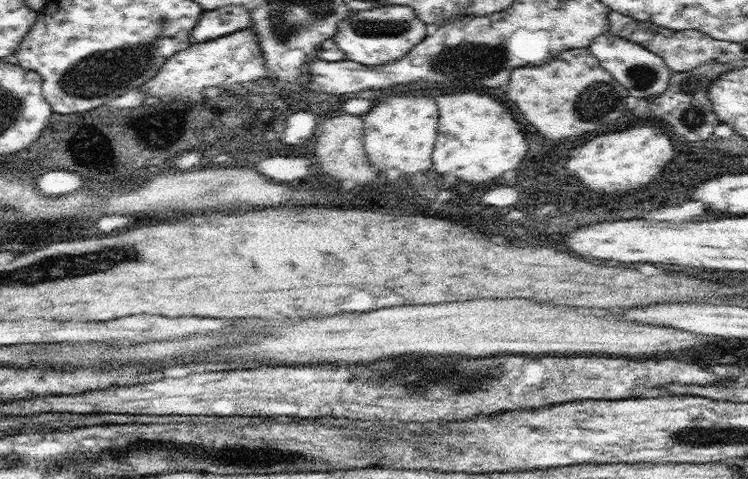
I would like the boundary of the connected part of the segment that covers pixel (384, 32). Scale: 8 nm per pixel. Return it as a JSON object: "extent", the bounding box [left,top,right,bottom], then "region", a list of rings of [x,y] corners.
{"extent":[334,5,428,66],"region":[[[389,5],[360,12],[350,11],[340,20],[334,42],[342,49],[345,58],[364,66],[382,66],[404,58],[428,35],[427,24],[418,18],[411,7]]]}

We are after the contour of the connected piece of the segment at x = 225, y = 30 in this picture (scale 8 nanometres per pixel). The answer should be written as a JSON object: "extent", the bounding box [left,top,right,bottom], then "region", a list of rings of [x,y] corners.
{"extent":[190,5,250,43],"region":[[[227,5],[218,9],[204,11],[190,33],[190,43],[206,42],[248,28],[250,11]]]}

